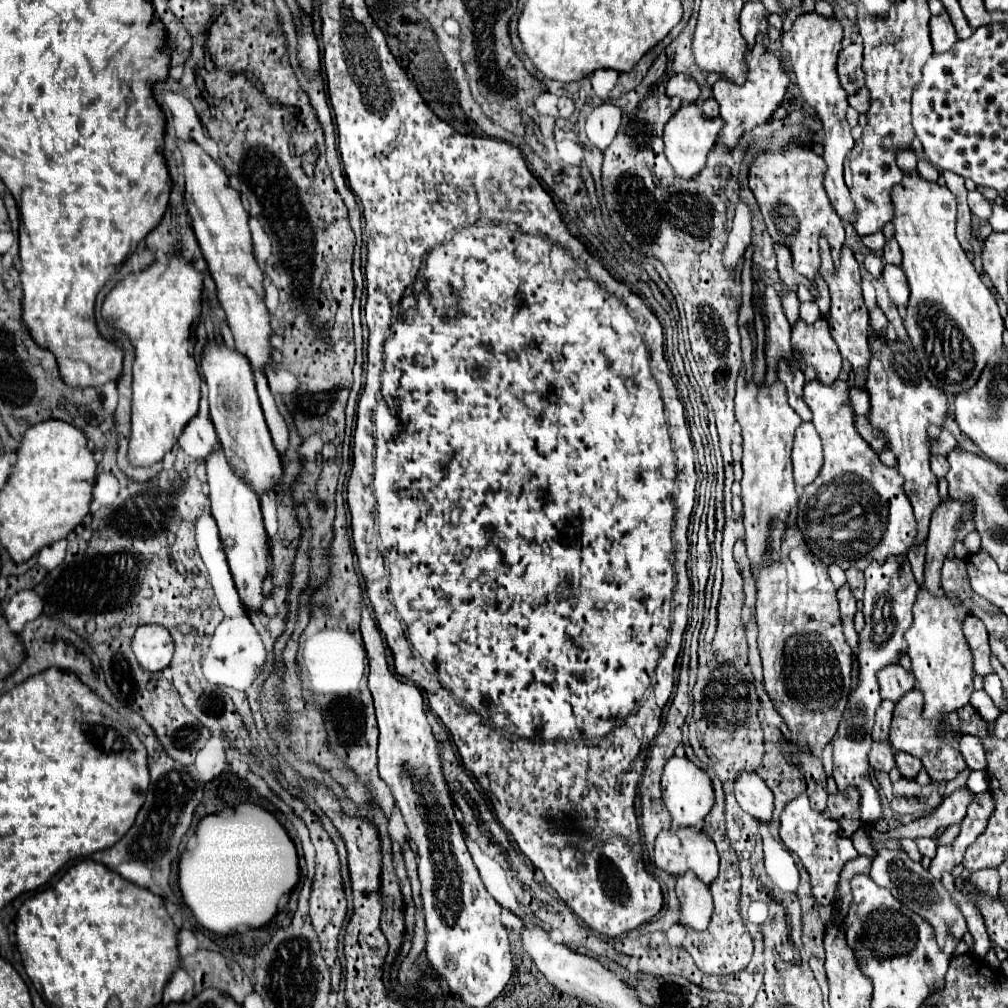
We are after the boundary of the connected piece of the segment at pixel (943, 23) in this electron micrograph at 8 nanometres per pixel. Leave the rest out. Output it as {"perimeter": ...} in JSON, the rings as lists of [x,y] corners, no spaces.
{"perimeter":[[[941,13],[939,17],[931,17],[929,29],[931,29],[931,41],[933,41],[933,51],[935,53],[949,51],[953,47],[953,43],[957,41],[955,29],[953,29],[947,13]]]}

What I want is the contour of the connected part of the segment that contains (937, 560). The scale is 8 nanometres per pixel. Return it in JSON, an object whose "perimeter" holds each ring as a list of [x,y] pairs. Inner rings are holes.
{"perimeter":[[[949,499],[947,503],[941,503],[933,511],[929,537],[925,541],[927,555],[925,555],[925,579],[921,583],[921,589],[933,595],[941,595],[941,567],[945,555],[953,549],[953,543],[957,539],[963,539],[973,529],[975,527],[971,507],[963,505],[961,501]]]}

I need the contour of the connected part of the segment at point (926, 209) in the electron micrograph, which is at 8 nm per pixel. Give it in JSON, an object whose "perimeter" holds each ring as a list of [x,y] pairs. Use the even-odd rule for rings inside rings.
{"perimeter":[[[917,171],[907,173],[893,189],[893,205],[895,205],[895,239],[903,251],[903,273],[911,285],[911,299],[907,305],[905,329],[911,335],[911,343],[915,353],[925,369],[927,379],[941,389],[943,393],[957,395],[965,389],[971,389],[981,371],[985,369],[989,357],[1003,347],[1003,319],[999,315],[999,307],[991,295],[991,291],[981,283],[979,273],[975,271],[973,263],[967,259],[963,247],[955,237],[955,217],[957,217],[957,203],[955,195],[947,187],[939,187],[937,183],[919,179]]]}

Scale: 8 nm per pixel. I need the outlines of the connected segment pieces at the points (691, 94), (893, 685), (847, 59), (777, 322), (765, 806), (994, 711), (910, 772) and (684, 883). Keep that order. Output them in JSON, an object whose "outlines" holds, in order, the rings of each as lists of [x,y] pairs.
{"outlines":[[[[673,75],[667,81],[667,95],[669,97],[679,97],[683,105],[693,103],[699,97],[699,87],[689,75]]],[[[895,663],[885,665],[881,669],[881,673],[877,673],[877,681],[879,681],[881,697],[889,699],[893,703],[897,703],[915,685],[915,677],[911,675],[911,671],[903,669],[901,665],[895,665]]],[[[851,43],[845,49],[841,49],[837,59],[837,75],[843,89],[849,95],[857,93],[865,85],[865,75],[861,69],[861,53],[863,53],[863,45]]],[[[765,285],[763,291],[763,303],[765,303],[765,315],[767,315],[767,335],[769,341],[765,343],[765,360],[767,371],[765,383],[771,385],[777,378],[777,361],[781,357],[791,359],[791,325],[781,309],[781,299],[777,291],[771,285]]],[[[739,773],[733,791],[741,809],[745,809],[755,819],[771,821],[773,793],[757,773]]],[[[975,691],[971,695],[971,705],[979,711],[979,715],[985,719],[985,721],[995,721],[999,717],[999,707],[993,703],[993,699],[985,693],[985,691]]],[[[903,751],[895,753],[895,761],[897,761],[899,773],[901,773],[905,779],[915,779],[917,773],[923,769],[923,765],[921,765],[921,761],[917,761],[917,757],[913,757],[913,755],[909,755],[909,753],[903,753]]],[[[685,873],[677,879],[677,899],[681,905],[679,923],[683,927],[703,931],[709,925],[713,913],[713,899],[709,887],[695,877],[695,873]]]]}

